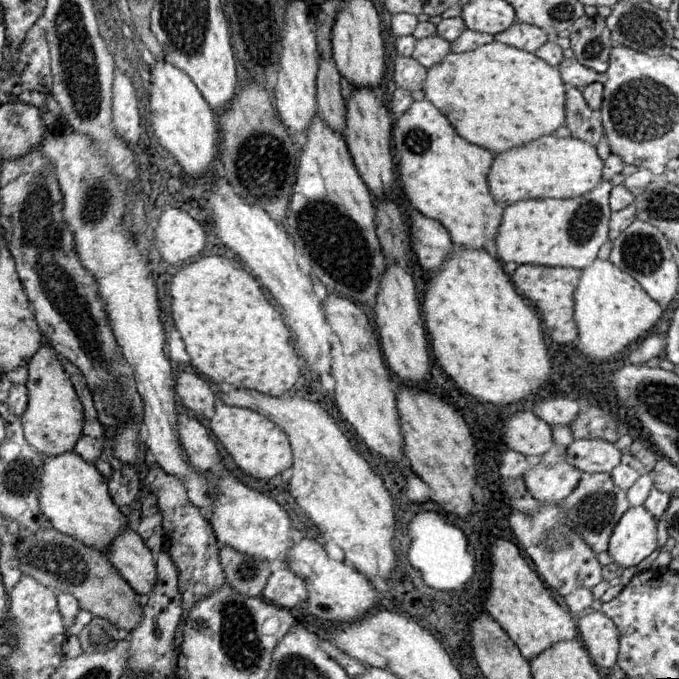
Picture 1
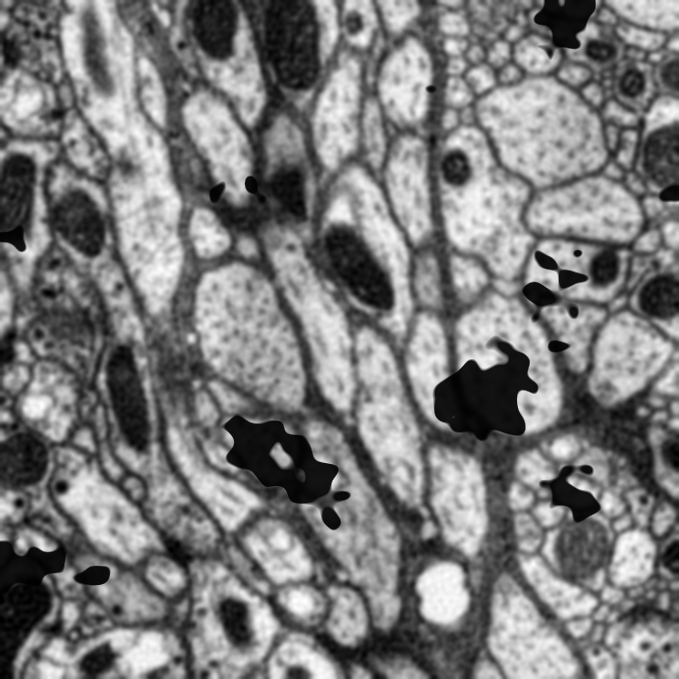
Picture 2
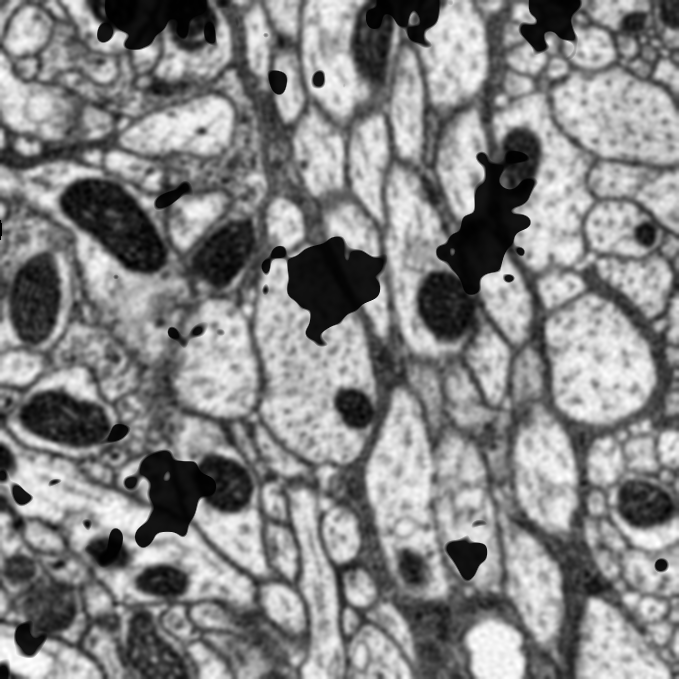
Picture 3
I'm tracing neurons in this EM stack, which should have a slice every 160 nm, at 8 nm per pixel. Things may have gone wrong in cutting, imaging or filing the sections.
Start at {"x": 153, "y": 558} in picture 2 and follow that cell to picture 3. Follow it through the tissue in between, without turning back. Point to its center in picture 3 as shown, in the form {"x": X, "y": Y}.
{"x": 281, "y": 603}

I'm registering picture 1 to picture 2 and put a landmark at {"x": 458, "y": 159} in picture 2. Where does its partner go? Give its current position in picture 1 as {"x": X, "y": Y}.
{"x": 425, "y": 143}

